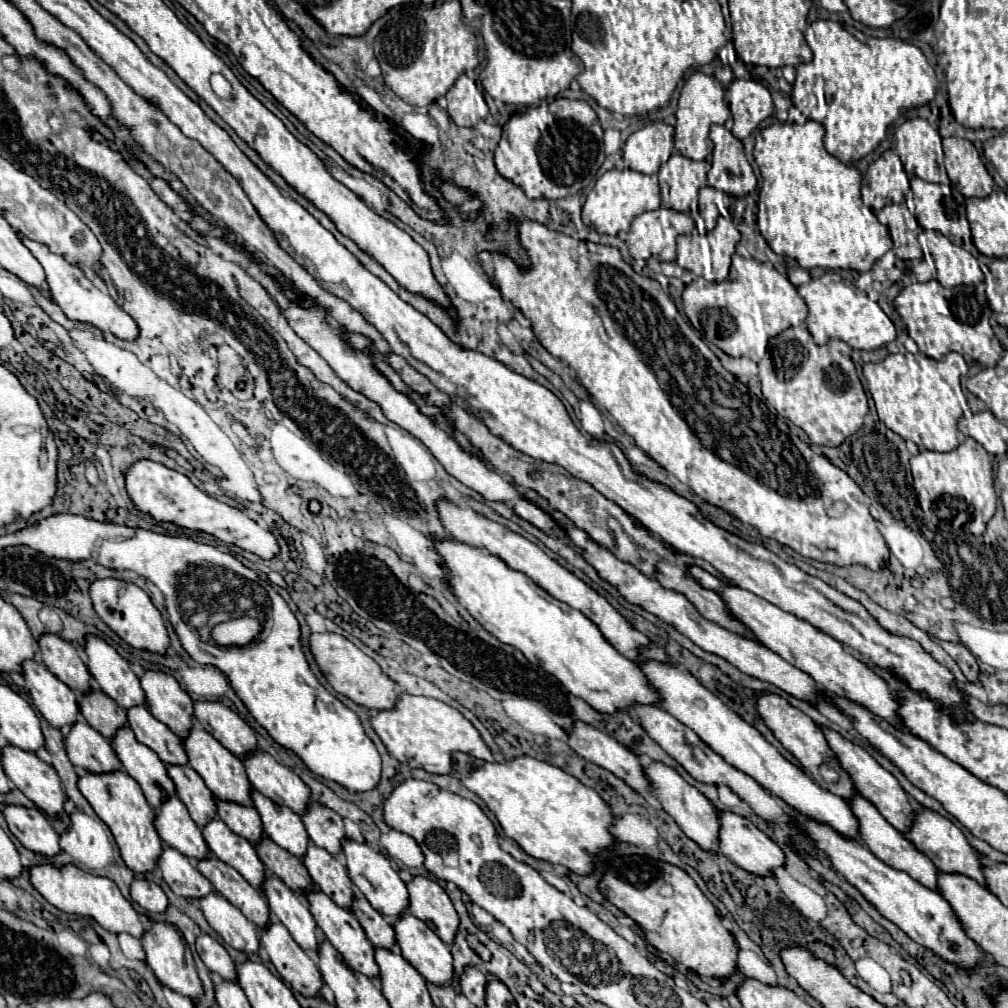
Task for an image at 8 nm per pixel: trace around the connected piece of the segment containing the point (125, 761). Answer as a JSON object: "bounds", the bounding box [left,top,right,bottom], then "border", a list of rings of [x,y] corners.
{"bounds":[109,726,175,808],"border":[[[129,726],[117,730],[117,734],[109,742],[125,772],[141,786],[151,808],[159,808],[161,792],[175,794],[175,784],[167,776],[161,758],[157,758],[157,754],[145,744],[139,744]]]}

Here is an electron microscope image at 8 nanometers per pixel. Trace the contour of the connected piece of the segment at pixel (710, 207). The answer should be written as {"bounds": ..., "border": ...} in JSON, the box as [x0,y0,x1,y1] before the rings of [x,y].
{"bounds":[701,200,719,230],"border":[[[703,200],[701,202],[701,216],[703,216],[703,220],[705,220],[705,226],[707,226],[707,230],[713,230],[713,226],[715,226],[715,222],[717,222],[717,216],[719,216],[719,208],[717,208],[717,204],[711,200]]]}

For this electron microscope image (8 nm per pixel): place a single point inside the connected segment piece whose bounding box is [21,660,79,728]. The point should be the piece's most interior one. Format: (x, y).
(57, 702)

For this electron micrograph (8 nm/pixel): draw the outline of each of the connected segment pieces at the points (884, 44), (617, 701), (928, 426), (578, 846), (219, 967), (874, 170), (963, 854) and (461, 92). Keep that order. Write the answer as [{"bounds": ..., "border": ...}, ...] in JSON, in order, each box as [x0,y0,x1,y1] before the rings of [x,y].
[{"bounds":[791,20,937,162],"border":[[[817,20],[817,22],[809,24],[809,28],[805,30],[805,40],[807,40],[811,52],[813,52],[813,60],[811,60],[811,66],[797,66],[795,84],[793,84],[793,94],[791,94],[793,106],[797,106],[809,120],[815,120],[815,122],[821,122],[821,124],[823,124],[823,128],[825,128],[825,138],[823,138],[825,148],[827,148],[827,152],[829,152],[831,156],[839,158],[841,162],[861,160],[863,156],[867,156],[867,154],[885,138],[889,124],[899,116],[899,112],[905,112],[909,110],[909,108],[919,108],[919,106],[923,106],[923,104],[927,104],[927,102],[931,102],[931,100],[935,98],[935,90],[937,90],[935,70],[929,66],[929,62],[927,62],[927,58],[923,56],[923,52],[921,52],[917,46],[913,46],[913,44],[907,44],[907,42],[903,42],[903,40],[899,40],[899,38],[869,38],[869,42],[863,44],[863,42],[859,42],[851,32],[847,32],[839,22],[833,22],[833,20]]]},{"bounds":[435,542,659,714],"border":[[[435,542],[435,548],[439,550],[447,570],[451,572],[451,588],[453,594],[459,598],[459,602],[469,610],[469,614],[485,626],[487,632],[491,632],[497,640],[511,644],[519,648],[525,658],[553,674],[573,696],[583,698],[589,706],[593,706],[601,714],[617,714],[619,710],[631,710],[633,706],[659,706],[657,702],[657,690],[645,682],[645,674],[641,674],[641,666],[623,658],[601,634],[601,630],[579,610],[573,610],[571,606],[559,602],[557,598],[549,596],[543,588],[539,588],[531,578],[527,578],[523,572],[507,568],[503,560],[497,556],[491,556],[483,552],[481,548],[473,548],[463,542]]]},{"bounds":[863,352,967,452],"border":[[[921,352],[917,354],[889,354],[879,364],[865,364],[863,376],[879,414],[879,420],[908,438],[920,448],[935,452],[951,452],[957,448],[957,420],[963,416],[967,398],[961,390],[961,376],[967,364],[961,354],[949,352],[941,360],[933,360]]]},{"bounds":[455,754,615,876],"border":[[[455,754],[455,762],[455,774],[461,778],[461,782],[487,804],[487,808],[495,814],[505,834],[513,838],[529,856],[551,864],[561,864],[573,874],[589,876],[595,872],[593,856],[613,850],[615,836],[611,834],[613,814],[609,804],[593,788],[581,784],[575,776],[563,772],[561,768],[551,766],[547,762],[539,762],[529,756],[515,758],[509,766],[497,762],[489,764],[483,760],[475,760],[467,754]]]},{"bounds":[197,932,235,980],"border":[[[205,932],[197,936],[197,954],[211,972],[219,974],[225,980],[235,980],[235,964],[231,956],[215,938]]]},{"bounds":[861,150,910,212],"border":[[[893,150],[883,152],[881,158],[869,166],[861,186],[863,202],[873,212],[877,212],[887,204],[903,202],[909,190],[910,178],[905,174],[903,164]]]},{"bounds":[905,808,985,886],"border":[[[927,808],[921,812],[915,812],[915,824],[905,834],[905,838],[909,838],[917,846],[917,850],[927,854],[937,866],[937,870],[945,870],[945,874],[969,874],[969,878],[985,886],[985,874],[981,874],[981,856],[967,842],[965,834],[941,814]]]},{"bounds":[447,74,489,126],"border":[[[461,74],[455,80],[451,90],[447,92],[447,100],[449,116],[455,120],[457,126],[475,126],[489,114],[489,106],[483,98],[483,92],[467,74]]]}]

